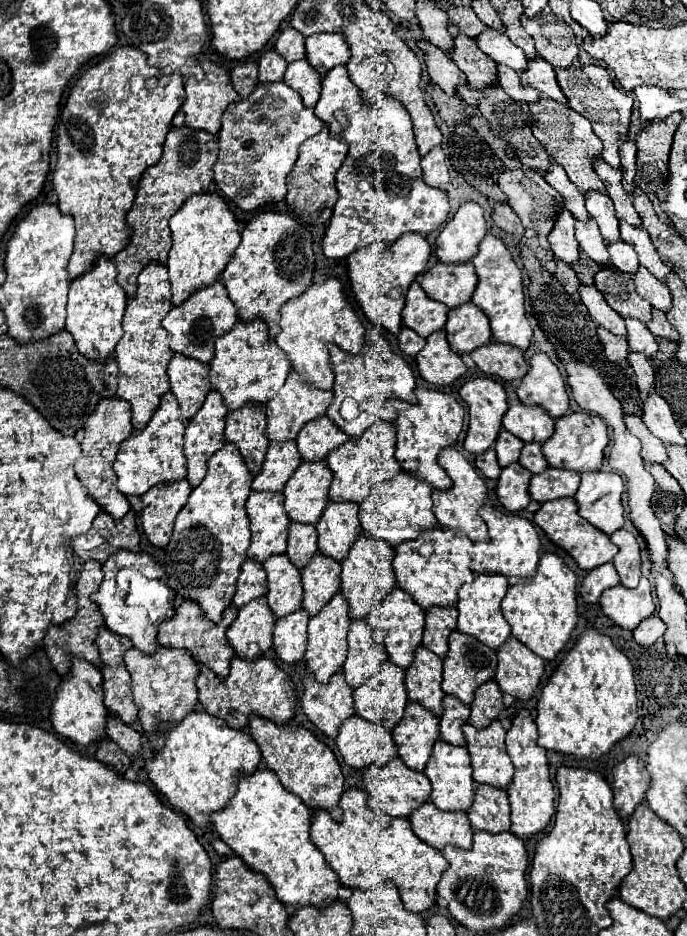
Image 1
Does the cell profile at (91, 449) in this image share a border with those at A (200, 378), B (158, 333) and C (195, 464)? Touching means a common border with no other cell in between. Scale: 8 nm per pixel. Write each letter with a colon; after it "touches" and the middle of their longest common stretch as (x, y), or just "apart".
A: apart
B: touches (129, 407)
C: apart

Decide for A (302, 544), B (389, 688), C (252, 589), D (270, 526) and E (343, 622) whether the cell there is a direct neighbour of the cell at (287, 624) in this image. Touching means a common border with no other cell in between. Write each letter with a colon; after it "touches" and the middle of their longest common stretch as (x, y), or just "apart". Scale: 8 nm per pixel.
A: apart
B: apart
C: apart
D: apart
E: touches (306, 639)

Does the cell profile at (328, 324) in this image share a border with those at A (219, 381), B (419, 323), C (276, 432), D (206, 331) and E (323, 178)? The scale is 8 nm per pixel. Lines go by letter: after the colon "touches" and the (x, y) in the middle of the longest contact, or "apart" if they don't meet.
A: touches (284, 352)
B: apart
C: touches (309, 382)
D: apart
E: apart

